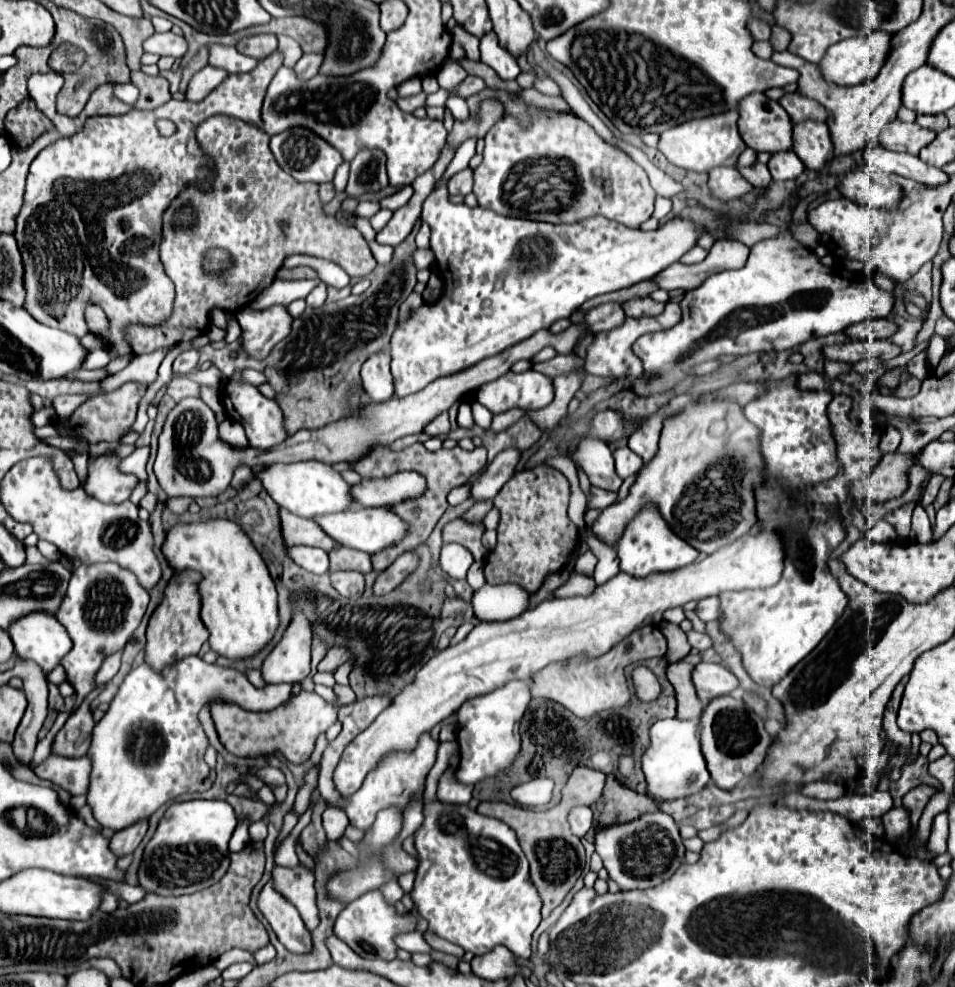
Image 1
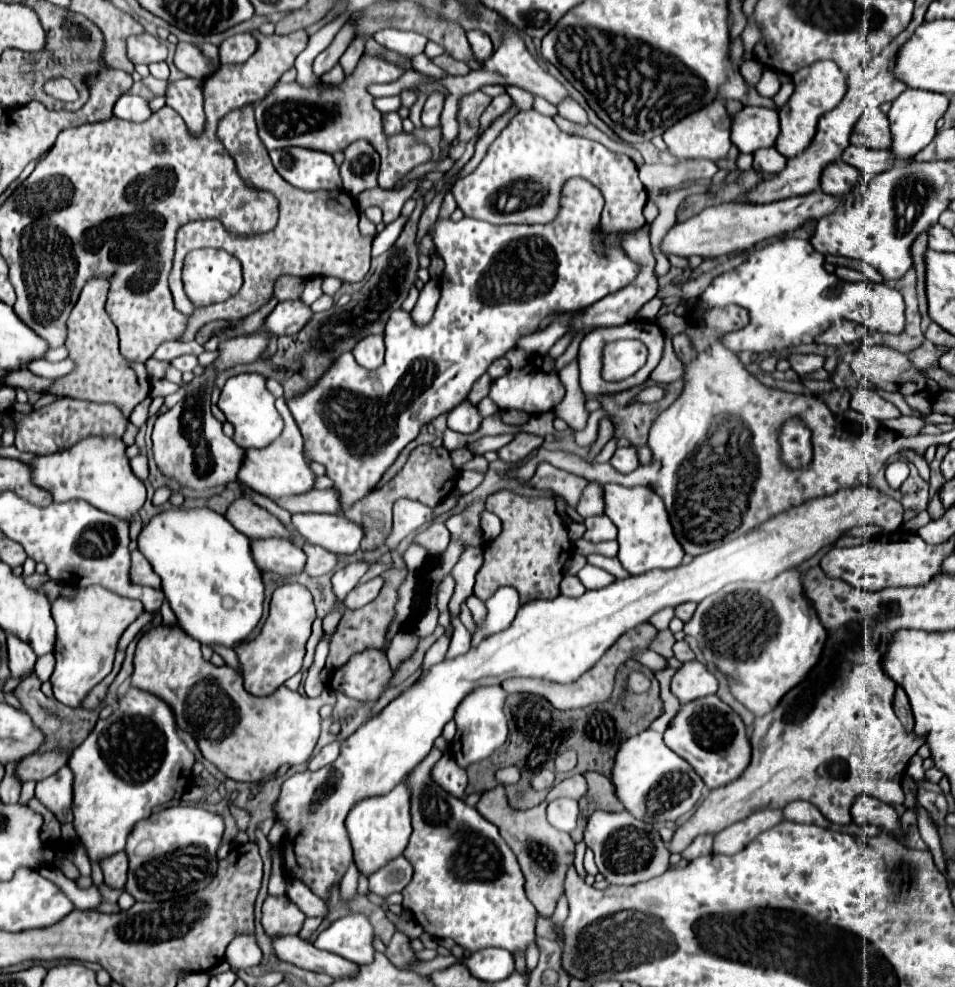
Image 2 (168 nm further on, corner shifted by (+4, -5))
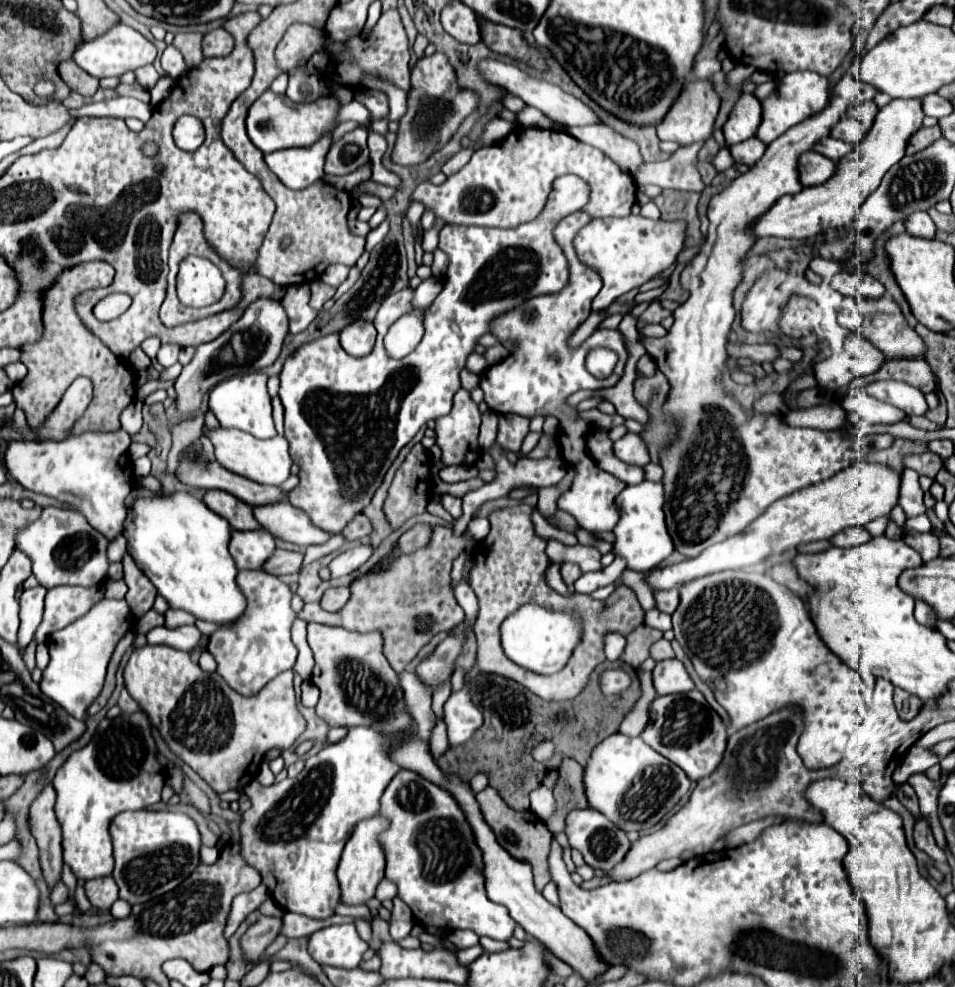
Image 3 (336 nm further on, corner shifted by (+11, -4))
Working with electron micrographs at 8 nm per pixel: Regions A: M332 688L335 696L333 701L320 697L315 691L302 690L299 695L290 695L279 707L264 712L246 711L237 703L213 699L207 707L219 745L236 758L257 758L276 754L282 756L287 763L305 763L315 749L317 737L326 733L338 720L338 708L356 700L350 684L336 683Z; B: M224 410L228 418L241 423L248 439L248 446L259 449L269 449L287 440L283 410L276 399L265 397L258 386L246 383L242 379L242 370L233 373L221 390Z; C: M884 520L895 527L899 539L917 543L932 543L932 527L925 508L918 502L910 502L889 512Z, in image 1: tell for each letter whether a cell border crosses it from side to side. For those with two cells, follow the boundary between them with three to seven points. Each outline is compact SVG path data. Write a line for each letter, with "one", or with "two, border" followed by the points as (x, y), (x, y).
A: one
B: one
C: two, border (918, 503), (911, 513), (908, 538)

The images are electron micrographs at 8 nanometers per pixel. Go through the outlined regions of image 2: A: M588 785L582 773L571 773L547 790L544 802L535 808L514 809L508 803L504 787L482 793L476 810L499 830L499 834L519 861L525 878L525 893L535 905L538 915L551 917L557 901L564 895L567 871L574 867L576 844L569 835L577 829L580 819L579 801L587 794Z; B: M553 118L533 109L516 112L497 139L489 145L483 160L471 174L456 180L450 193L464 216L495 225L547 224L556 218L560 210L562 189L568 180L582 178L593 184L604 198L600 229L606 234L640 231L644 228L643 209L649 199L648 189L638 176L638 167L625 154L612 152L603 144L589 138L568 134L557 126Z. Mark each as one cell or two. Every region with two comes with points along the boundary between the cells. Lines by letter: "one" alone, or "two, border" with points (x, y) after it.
A: two, border (578, 802), (561, 796), (546, 806), (546, 818), (557, 829), (569, 833)
B: one

